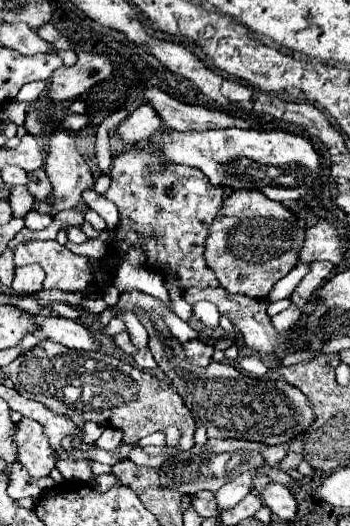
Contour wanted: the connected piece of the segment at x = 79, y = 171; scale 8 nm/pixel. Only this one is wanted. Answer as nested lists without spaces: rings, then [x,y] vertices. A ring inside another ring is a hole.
[[[66,114],[61,121],[61,125],[51,133],[49,139],[49,149],[47,149],[47,157],[45,157],[45,173],[51,179],[53,185],[53,193],[51,193],[51,211],[49,215],[57,215],[59,211],[65,209],[73,209],[79,203],[83,203],[81,193],[89,187],[93,187],[93,175],[85,163],[85,159],[77,153],[75,141],[73,137],[87,125],[87,114]]]

